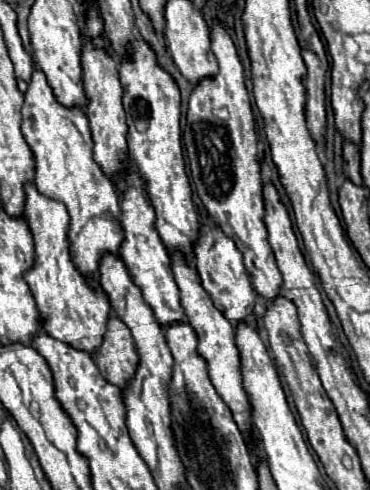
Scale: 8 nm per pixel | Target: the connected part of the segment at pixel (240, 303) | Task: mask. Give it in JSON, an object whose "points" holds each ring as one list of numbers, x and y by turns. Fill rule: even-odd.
{"points":[[203,225,199,243,195,245,195,267,201,279,203,289,209,293,213,305,231,321,231,323,241,323,245,321,255,307,255,293,251,287,251,281,247,279,247,271,243,267,243,257,239,255,239,249,219,227,215,225]]}

